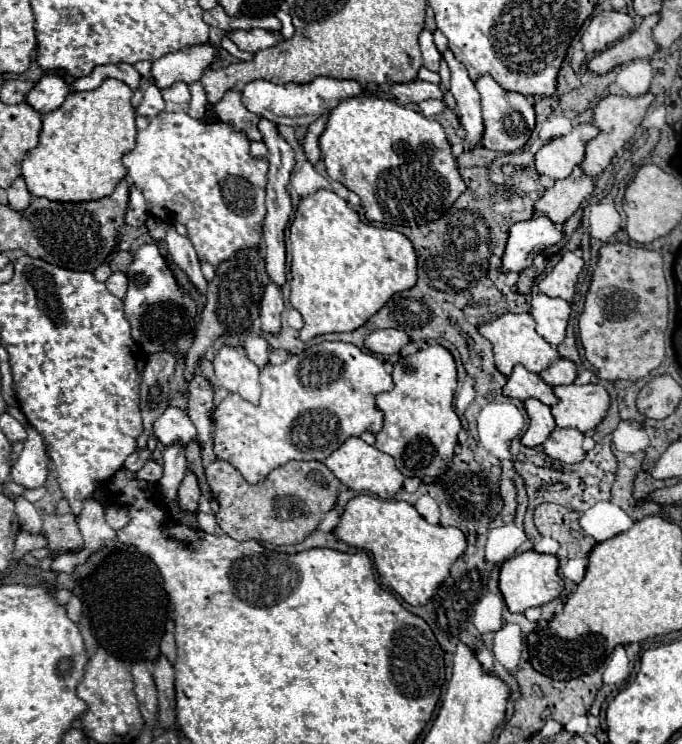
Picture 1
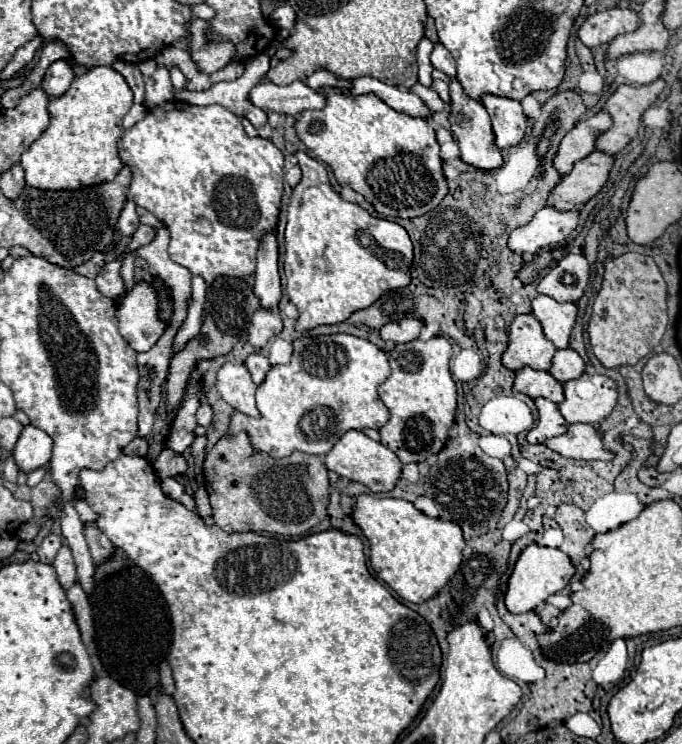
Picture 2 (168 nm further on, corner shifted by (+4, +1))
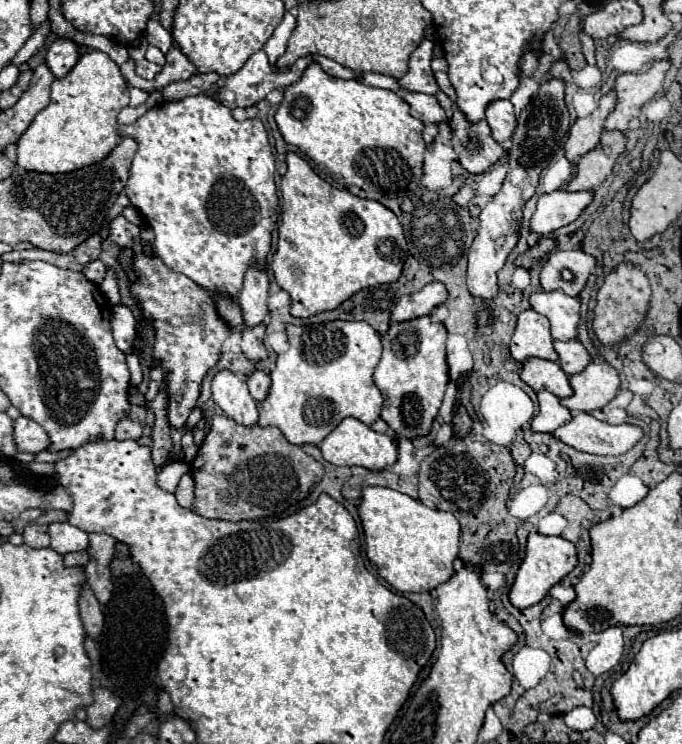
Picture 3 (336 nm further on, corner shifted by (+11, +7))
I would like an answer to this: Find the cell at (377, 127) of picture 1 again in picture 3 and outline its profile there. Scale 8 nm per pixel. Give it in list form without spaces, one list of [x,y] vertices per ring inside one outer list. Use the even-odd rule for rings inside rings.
[[[310,63],[302,77],[284,89],[284,99],[274,115],[276,125],[286,143],[296,145],[302,153],[306,153],[324,175],[332,181],[338,181],[346,187],[358,185],[368,193],[402,193],[414,191],[422,179],[422,161],[424,161],[424,139],[422,139],[422,121],[410,115],[408,103],[400,93],[378,89],[364,85],[354,79],[338,79],[330,77],[322,71],[318,63]]]

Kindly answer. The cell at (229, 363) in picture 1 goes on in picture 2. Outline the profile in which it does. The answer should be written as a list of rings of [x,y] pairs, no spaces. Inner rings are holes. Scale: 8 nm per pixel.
[[[225,363],[217,371],[217,391],[219,395],[237,411],[257,417],[259,411],[255,407],[255,389],[257,385],[253,383],[249,371],[245,365],[233,365]]]

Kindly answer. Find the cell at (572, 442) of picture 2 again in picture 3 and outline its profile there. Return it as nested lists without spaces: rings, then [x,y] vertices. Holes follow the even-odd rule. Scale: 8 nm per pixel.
[[[578,413],[570,423],[554,431],[566,445],[594,455],[622,455],[630,451],[642,437],[644,429],[632,423],[606,423],[590,413]]]

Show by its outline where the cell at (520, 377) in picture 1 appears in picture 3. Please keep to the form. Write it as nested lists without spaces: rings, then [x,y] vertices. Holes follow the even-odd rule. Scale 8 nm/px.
[[[528,359],[522,367],[520,377],[534,389],[534,391],[550,391],[558,397],[570,397],[574,391],[570,387],[568,375],[556,361],[548,359]]]

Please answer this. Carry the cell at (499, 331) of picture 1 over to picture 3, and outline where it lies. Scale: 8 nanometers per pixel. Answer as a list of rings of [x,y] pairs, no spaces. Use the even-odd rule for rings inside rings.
[[[528,309],[518,315],[518,325],[510,341],[510,353],[516,361],[526,361],[532,357],[558,361],[552,341],[548,319],[534,309]]]

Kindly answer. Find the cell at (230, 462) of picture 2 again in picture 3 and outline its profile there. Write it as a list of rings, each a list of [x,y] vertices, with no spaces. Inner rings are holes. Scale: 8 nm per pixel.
[[[228,417],[210,419],[210,431],[192,461],[194,511],[208,519],[262,519],[294,509],[324,475],[324,465],[288,443],[276,427],[244,429]]]

